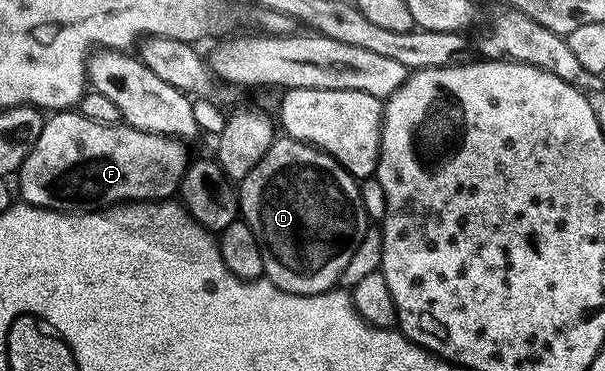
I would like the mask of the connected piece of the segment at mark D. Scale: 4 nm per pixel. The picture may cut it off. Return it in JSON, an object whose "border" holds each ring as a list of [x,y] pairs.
{"border":[[[284,136],[274,137],[271,148],[267,148],[267,152],[263,152],[263,160],[259,160],[259,164],[255,164],[255,168],[251,168],[251,172],[247,172],[247,176],[240,179],[239,214],[252,228],[259,240],[259,248],[263,252],[263,264],[265,265],[264,277],[276,284],[280,290],[286,290],[292,294],[321,294],[324,290],[334,289],[340,283],[343,268],[347,268],[351,256],[355,256],[355,248],[359,248],[366,230],[371,226],[371,219],[365,213],[365,205],[361,199],[361,187],[358,179],[354,178],[352,174],[348,174],[330,154],[308,146],[306,142]]]}

